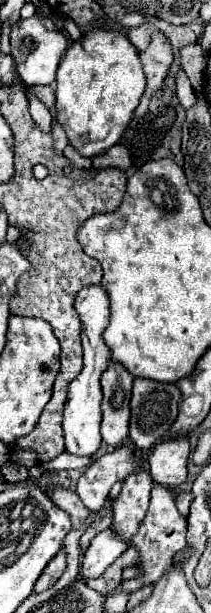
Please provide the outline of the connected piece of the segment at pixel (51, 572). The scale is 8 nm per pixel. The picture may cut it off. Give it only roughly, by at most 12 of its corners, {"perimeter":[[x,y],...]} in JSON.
{"perimeter":[[67,553],[51,559],[35,583],[35,593],[49,587],[63,575]]}

